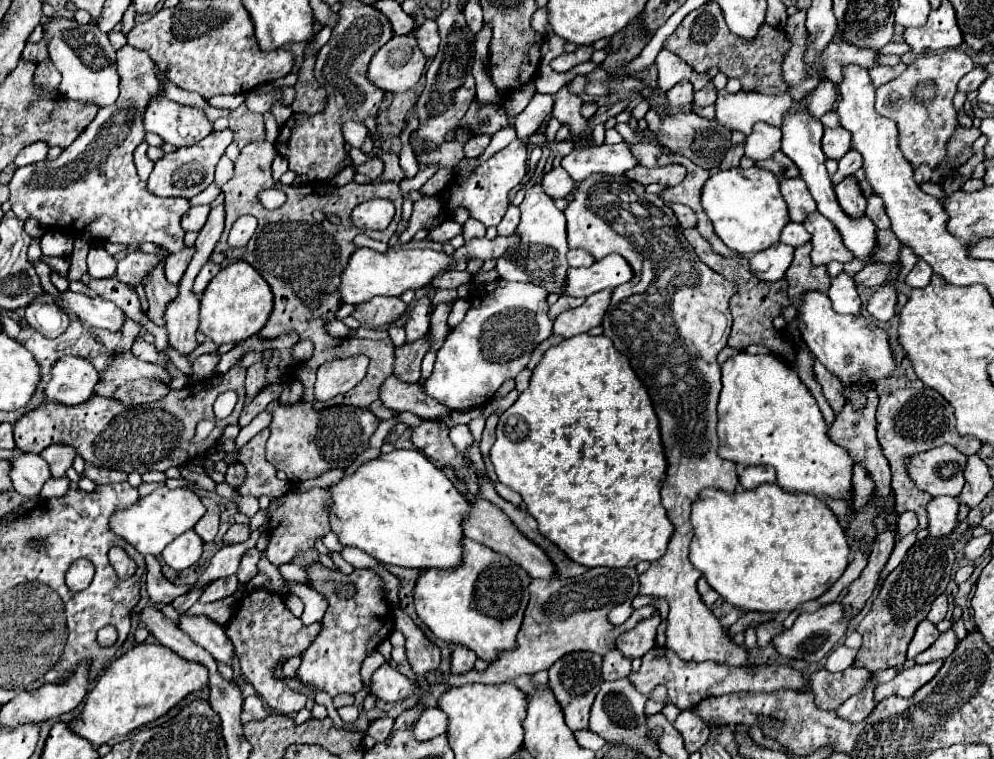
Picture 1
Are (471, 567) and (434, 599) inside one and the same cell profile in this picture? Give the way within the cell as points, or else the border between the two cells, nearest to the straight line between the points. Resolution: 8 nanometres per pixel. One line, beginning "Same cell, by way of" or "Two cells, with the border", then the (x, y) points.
Same cell, by way of (452, 581)

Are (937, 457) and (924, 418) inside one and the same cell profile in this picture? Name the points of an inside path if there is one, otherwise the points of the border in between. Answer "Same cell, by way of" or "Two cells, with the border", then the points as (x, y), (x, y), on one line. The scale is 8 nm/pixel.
Two cells, with the border (919, 489), (908, 474), (907, 459), (910, 459), (913, 455), (946, 444), (954, 446), (956, 450), (959, 450), (967, 457)

